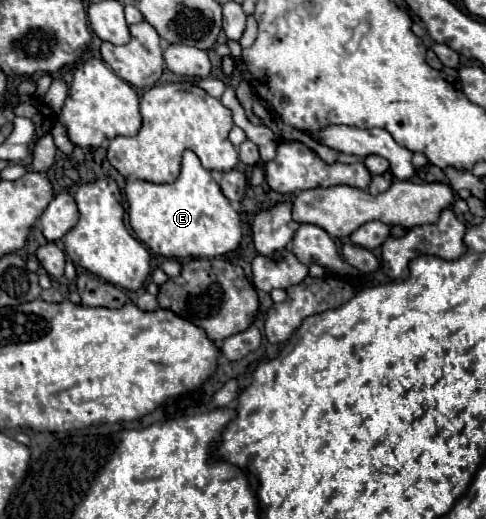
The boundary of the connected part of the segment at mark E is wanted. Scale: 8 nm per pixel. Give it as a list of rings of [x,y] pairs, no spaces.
[[[184,151],[182,171],[174,183],[148,183],[130,179],[126,183],[130,227],[136,237],[148,245],[154,253],[184,259],[184,257],[218,257],[234,251],[242,239],[240,215],[232,209],[230,201],[220,191],[220,185],[212,179],[200,159],[192,151]]]

